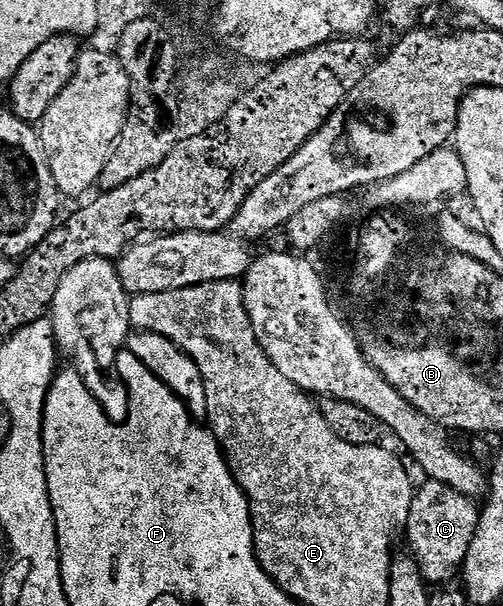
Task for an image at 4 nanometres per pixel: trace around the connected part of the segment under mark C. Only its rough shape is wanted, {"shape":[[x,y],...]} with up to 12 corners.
{"shape":[[427,479],[404,527],[425,583],[459,575],[481,509]]}

